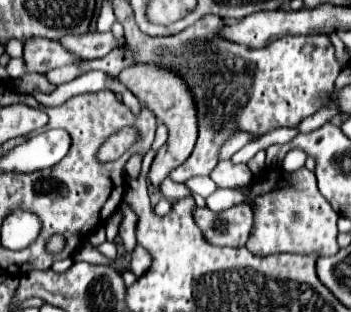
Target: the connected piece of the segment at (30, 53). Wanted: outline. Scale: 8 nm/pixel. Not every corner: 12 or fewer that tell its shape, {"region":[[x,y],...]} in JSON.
{"region":[[25,41],[23,59],[33,73],[83,61],[59,41]]}

